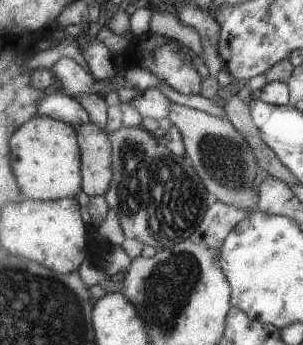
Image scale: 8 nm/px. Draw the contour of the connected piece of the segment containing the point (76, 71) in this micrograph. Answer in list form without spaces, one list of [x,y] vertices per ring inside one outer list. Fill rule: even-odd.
[[[59,58],[53,65],[52,72],[61,81],[63,89],[73,96],[91,93],[97,81],[89,69],[83,69],[76,61],[69,58]]]

